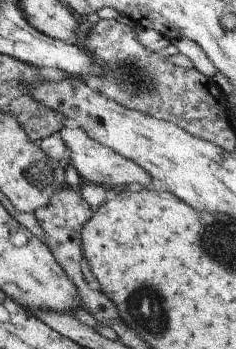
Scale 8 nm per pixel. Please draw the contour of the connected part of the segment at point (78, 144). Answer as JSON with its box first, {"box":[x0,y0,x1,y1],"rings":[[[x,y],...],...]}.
{"box":[60,127,152,188],"rings":[[[63,127],[60,130],[61,138],[71,150],[71,158],[66,164],[73,164],[85,182],[112,188],[121,184],[143,184],[145,188],[151,187],[152,176],[140,167],[134,160],[120,155],[107,145],[93,140],[81,127],[70,129]]]}

